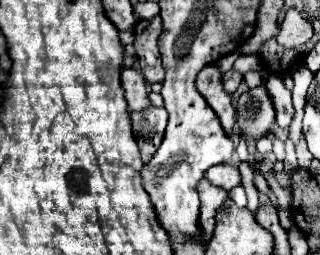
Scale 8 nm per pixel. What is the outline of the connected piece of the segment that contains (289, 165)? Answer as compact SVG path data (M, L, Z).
M289 139L285 141L285 151L286 151L286 157L283 161L284 170L288 173L291 173L294 169L298 167L298 163L295 152L295 145Z

